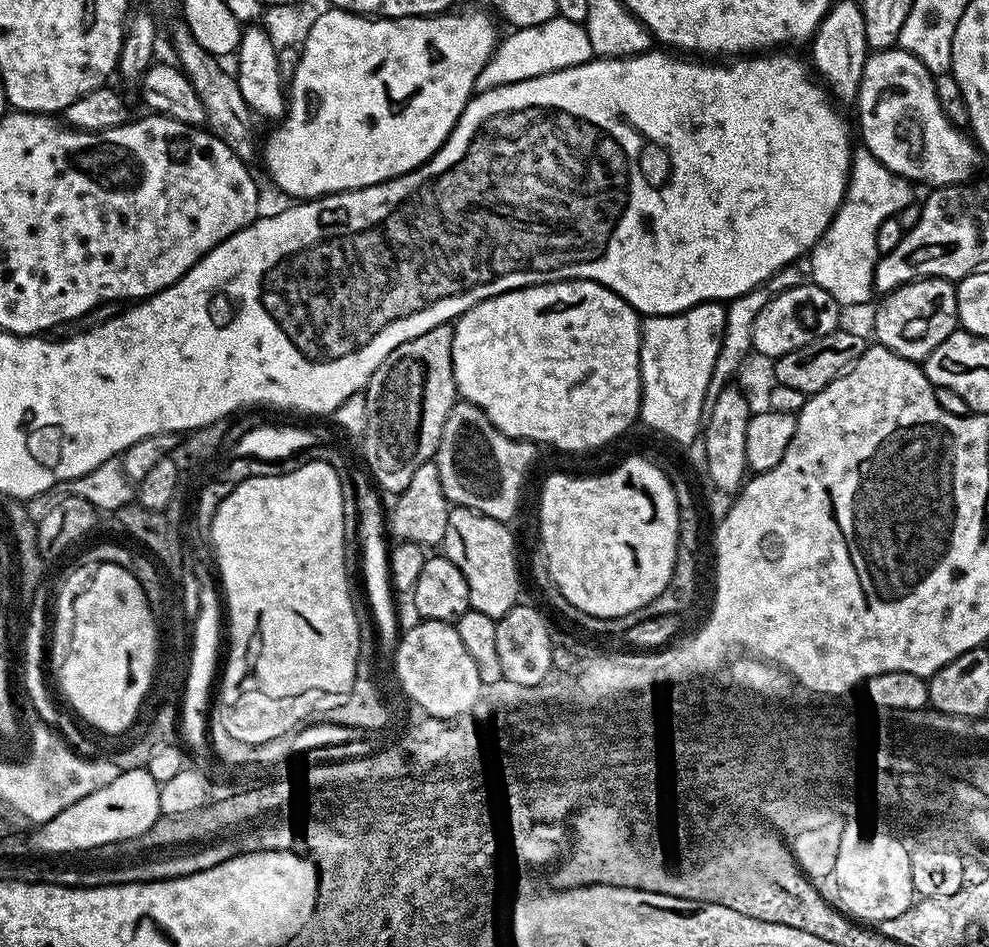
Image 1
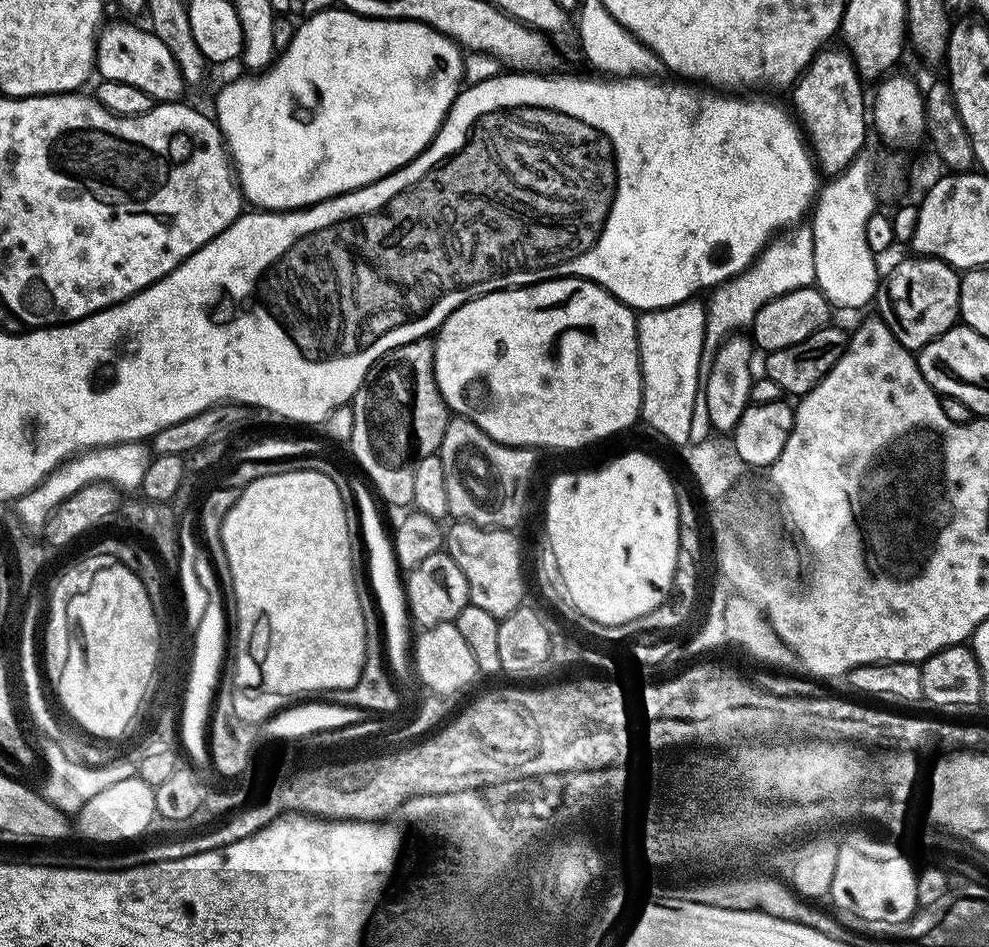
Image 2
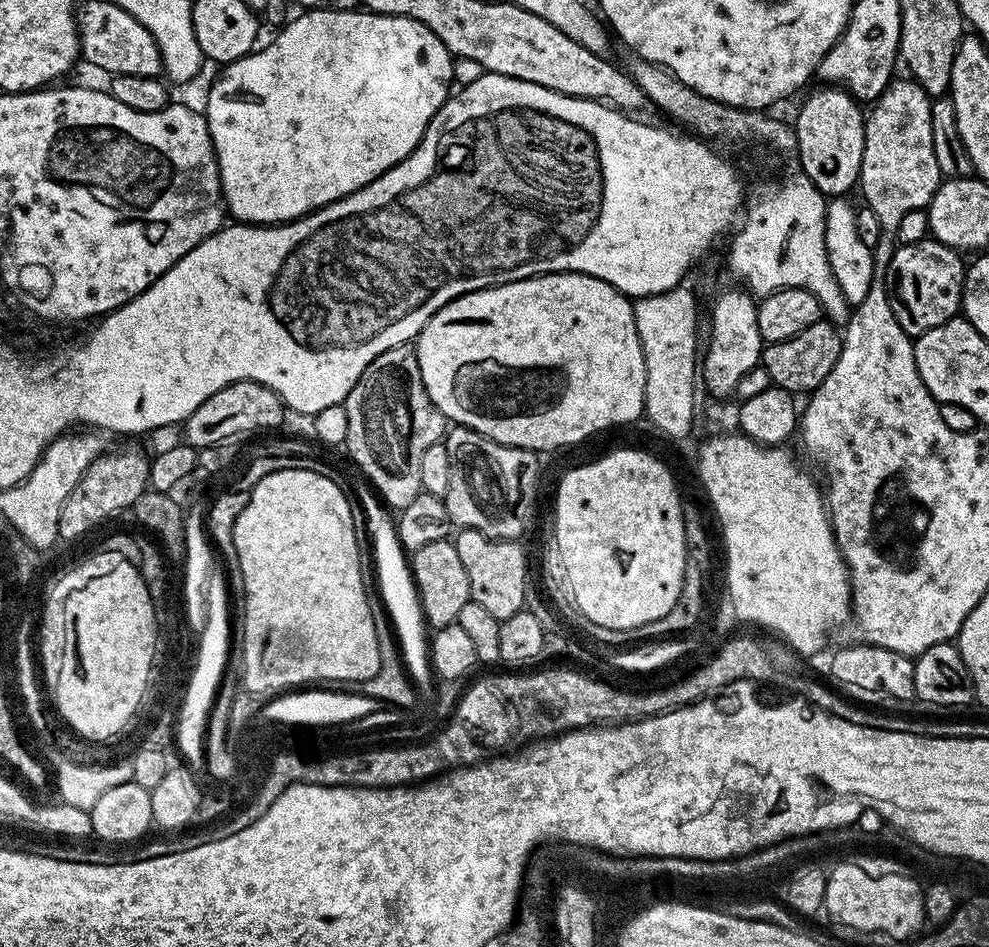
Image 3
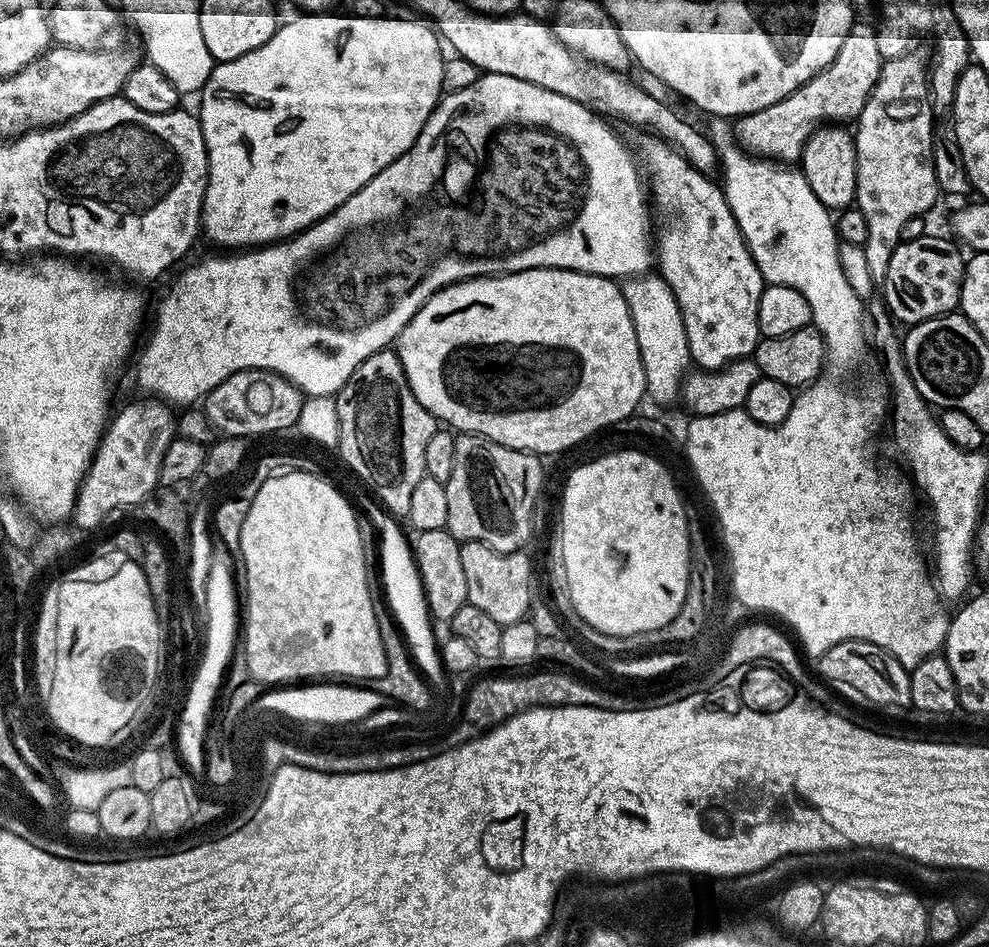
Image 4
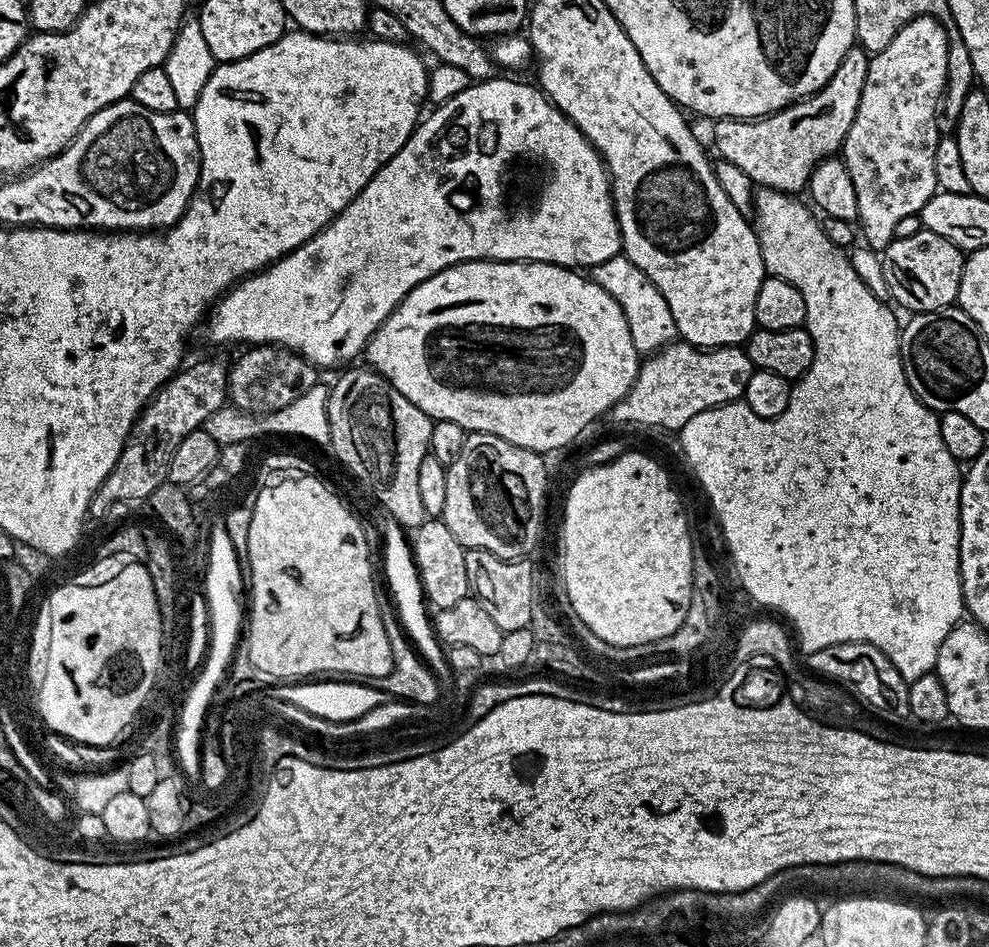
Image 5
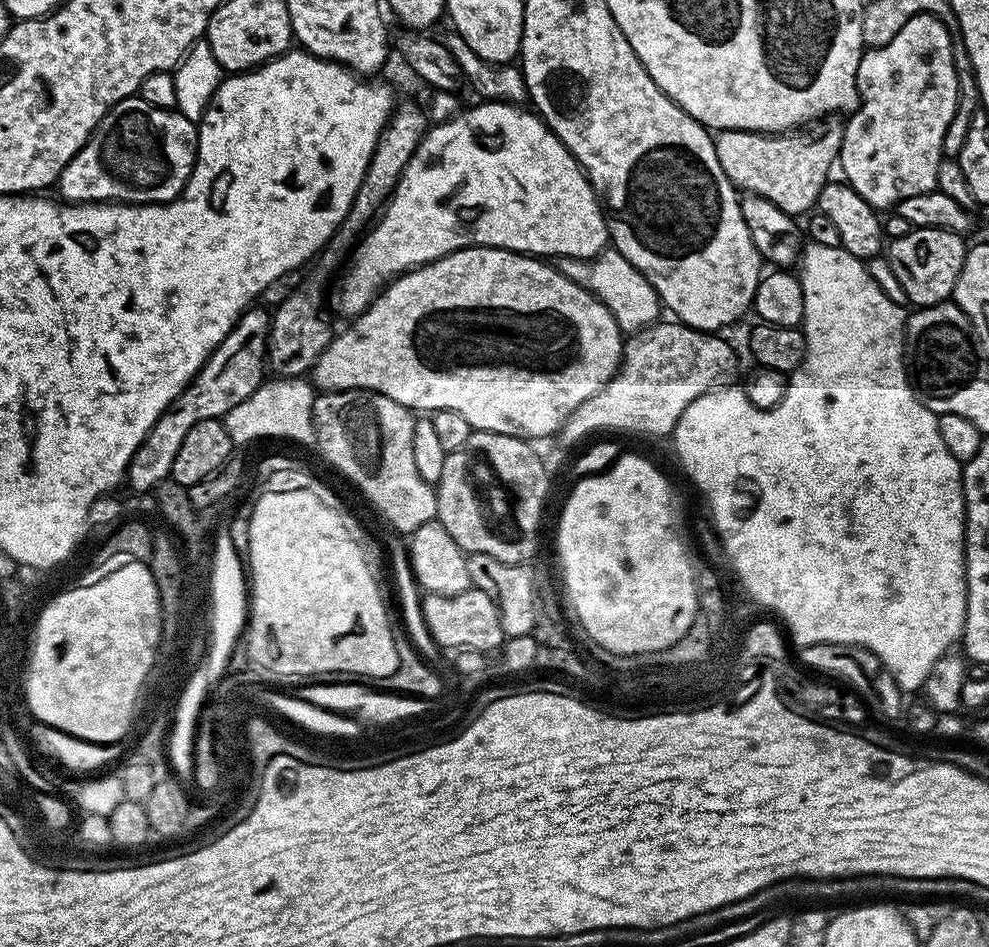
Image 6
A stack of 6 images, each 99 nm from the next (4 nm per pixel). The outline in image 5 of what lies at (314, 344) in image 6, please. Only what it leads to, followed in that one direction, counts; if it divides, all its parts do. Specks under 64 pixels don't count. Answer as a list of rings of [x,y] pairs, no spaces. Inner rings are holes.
[[[257,344],[244,350],[244,353],[232,362],[228,375],[228,395],[231,403],[240,411],[249,414],[267,414],[277,412],[290,402],[302,398],[318,382],[318,369],[299,352],[291,348],[282,348],[275,344]]]

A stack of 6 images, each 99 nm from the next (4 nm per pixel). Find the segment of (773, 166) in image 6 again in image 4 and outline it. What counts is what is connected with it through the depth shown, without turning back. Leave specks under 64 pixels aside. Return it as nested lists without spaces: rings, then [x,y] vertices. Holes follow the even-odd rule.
[[[853,23],[830,66],[823,68],[810,82],[798,86],[794,94],[757,112],[739,117],[734,124],[736,143],[745,152],[769,162],[796,162],[803,157],[806,142],[821,126],[840,126],[860,119],[862,106],[878,82],[885,60],[878,50],[877,25]]]

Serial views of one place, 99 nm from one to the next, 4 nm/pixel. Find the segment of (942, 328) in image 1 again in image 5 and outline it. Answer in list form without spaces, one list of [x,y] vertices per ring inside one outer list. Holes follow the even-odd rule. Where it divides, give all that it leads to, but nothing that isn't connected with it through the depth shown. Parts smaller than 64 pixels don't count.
[[[922,230],[918,234],[910,234],[910,238],[893,238],[882,249],[882,259],[886,282],[895,285],[896,280],[900,280],[904,287],[893,287],[891,299],[909,308],[909,313],[933,312],[951,308],[957,303],[966,256],[958,246],[954,246],[954,242]]]

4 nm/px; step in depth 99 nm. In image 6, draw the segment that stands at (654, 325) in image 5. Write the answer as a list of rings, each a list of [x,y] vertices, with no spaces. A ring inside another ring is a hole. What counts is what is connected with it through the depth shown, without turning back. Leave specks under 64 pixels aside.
[[[608,246],[597,256],[589,256],[587,260],[579,260],[573,256],[553,256],[550,263],[563,276],[570,278],[578,286],[582,286],[591,296],[597,298],[610,310],[614,322],[618,322],[621,333],[631,334],[657,323],[661,319],[662,305],[660,295],[650,286],[646,274],[642,274],[617,248]]]

